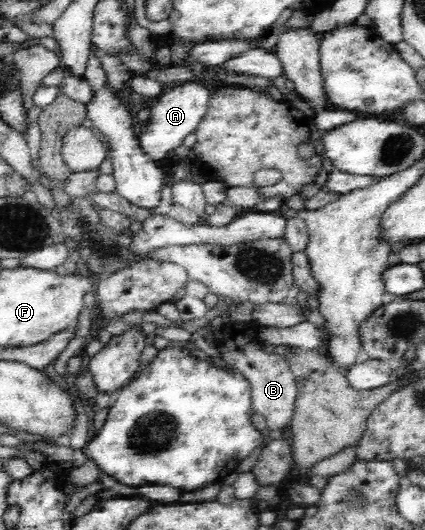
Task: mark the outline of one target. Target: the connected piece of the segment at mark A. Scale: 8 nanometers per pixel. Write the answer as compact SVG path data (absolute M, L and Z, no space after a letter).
M195 79L183 84L173 84L167 91L162 91L149 106L151 110L149 119L141 122L138 130L143 151L156 161L169 156L173 150L182 145L189 133L195 131L198 123L206 115L211 97L211 89L207 84Z

